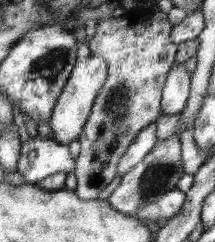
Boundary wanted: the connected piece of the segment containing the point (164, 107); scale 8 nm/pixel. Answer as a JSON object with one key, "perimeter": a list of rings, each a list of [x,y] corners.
{"perimeter":[[[185,63],[173,65],[166,77],[161,97],[161,112],[164,115],[181,115],[188,107],[189,94],[192,90],[191,74]]]}

